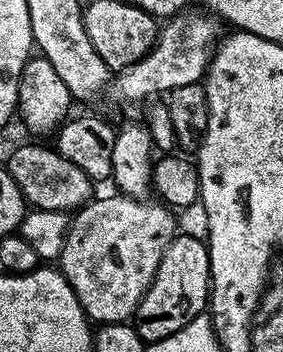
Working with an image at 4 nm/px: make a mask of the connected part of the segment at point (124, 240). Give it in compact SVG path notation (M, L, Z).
M119 192L113 195L113 198L97 197L89 201L87 206L75 211L58 259L60 273L64 275L70 288L74 288L89 319L96 324L128 322L135 315L140 301L146 296L158 272L158 264L162 264L162 256L166 256L166 248L170 248L173 238L178 234L177 215L167 205L156 200L130 198Z

